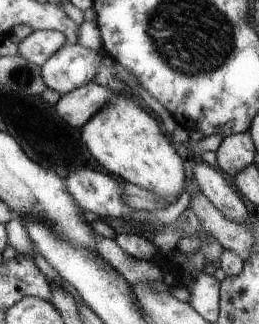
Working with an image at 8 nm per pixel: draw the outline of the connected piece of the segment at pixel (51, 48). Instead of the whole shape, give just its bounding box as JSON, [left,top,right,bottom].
[18,30,66,67]

